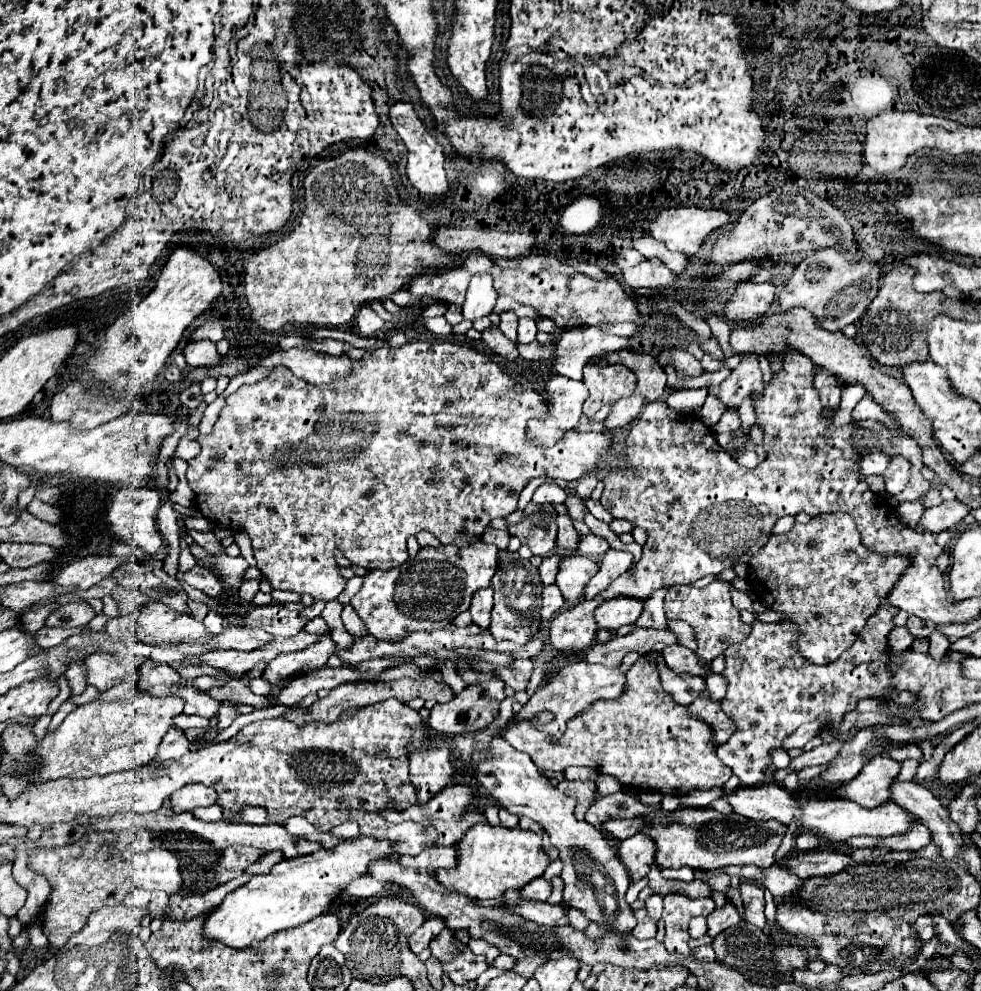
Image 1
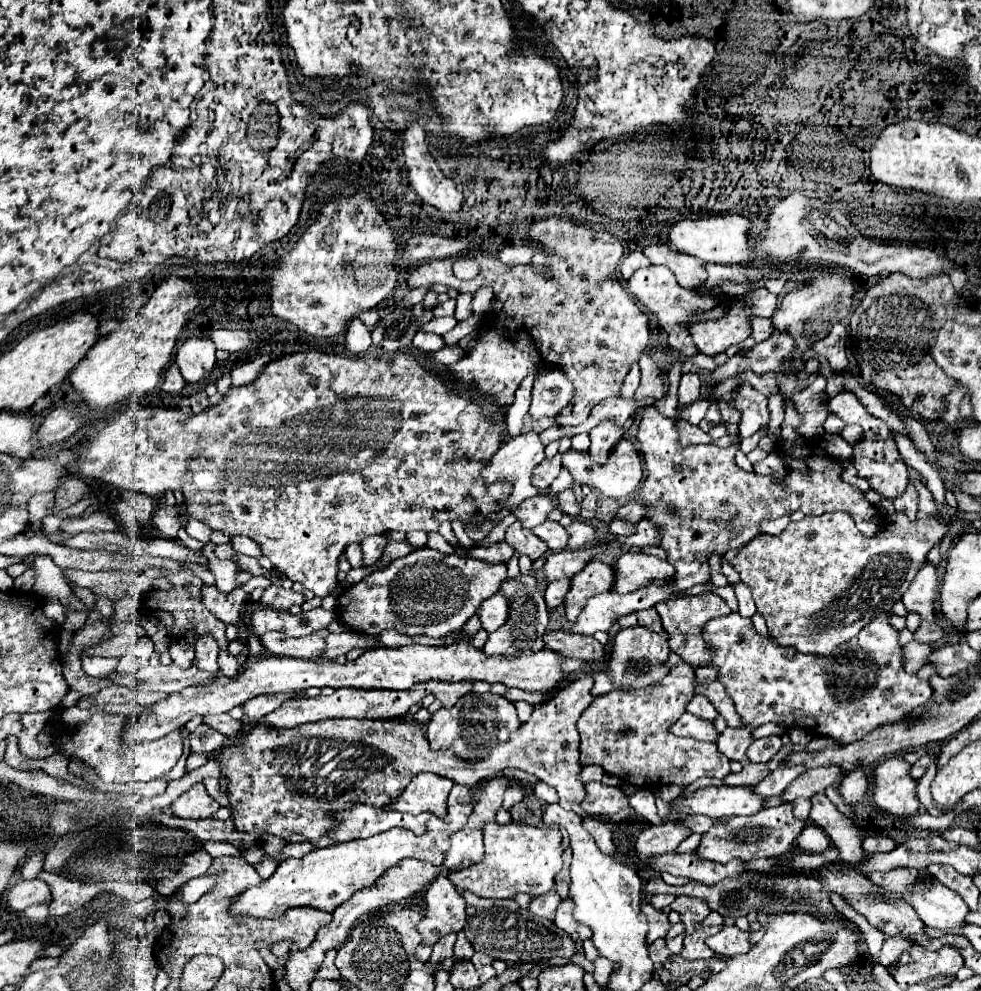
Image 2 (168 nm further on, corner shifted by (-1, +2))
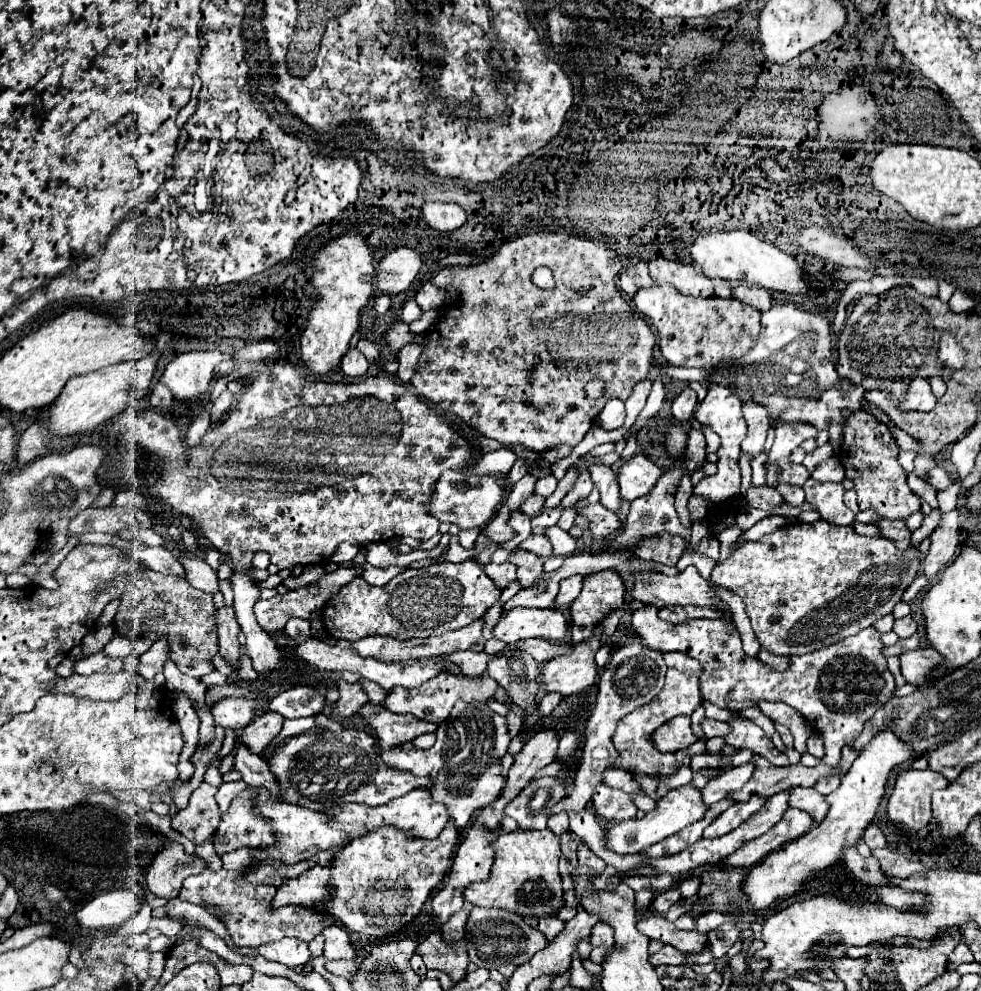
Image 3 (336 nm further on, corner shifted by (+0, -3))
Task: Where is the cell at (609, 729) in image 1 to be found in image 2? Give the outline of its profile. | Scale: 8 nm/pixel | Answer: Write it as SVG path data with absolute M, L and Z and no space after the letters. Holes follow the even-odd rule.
M672 652L668 660L670 672L664 676L662 682L652 684L650 688L632 688L632 690L610 690L604 696L598 696L590 708L586 708L578 720L578 732L580 732L580 764L598 764L604 768L606 774L612 774L620 778L622 784L630 784L636 788L648 788L656 792L662 786L676 784L676 786L688 786L698 778L710 776L710 778L724 778L730 774L730 760L718 752L716 744L692 740L692 738L680 738L670 732L670 726L684 714L684 708L688 700L694 696L694 668L688 666L680 656Z

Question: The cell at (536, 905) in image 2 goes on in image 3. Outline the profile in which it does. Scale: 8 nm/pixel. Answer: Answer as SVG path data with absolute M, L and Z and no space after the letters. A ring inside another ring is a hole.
M539 917L537 919L537 929L547 937L547 941L553 941L561 931L563 931L565 923L557 917Z

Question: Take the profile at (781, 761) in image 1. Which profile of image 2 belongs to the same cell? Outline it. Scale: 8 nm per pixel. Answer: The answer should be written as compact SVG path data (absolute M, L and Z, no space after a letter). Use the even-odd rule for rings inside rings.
M766 736L766 738L758 738L754 740L752 748L748 748L748 758L752 762L768 762L772 760L782 748L782 740L780 736Z

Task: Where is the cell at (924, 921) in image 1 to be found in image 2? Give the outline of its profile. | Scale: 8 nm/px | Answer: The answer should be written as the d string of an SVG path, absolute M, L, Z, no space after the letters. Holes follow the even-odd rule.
M902 936L886 938L886 940L884 940L884 946L882 946L882 950L880 950L880 956L878 956L878 958L870 958L870 960L890 966L890 964L896 962L896 960L900 958L900 954L904 954L912 944L914 944L914 942L912 942L910 938L902 938Z

